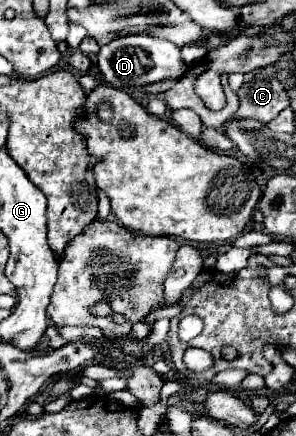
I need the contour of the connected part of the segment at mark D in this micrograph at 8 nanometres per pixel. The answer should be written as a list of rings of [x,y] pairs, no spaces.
[[[124,36],[118,38],[98,52],[98,68],[108,84],[114,88],[144,88],[156,82],[162,82],[166,78],[182,78],[188,66],[180,58],[180,48],[168,40],[158,40],[152,36]]]

